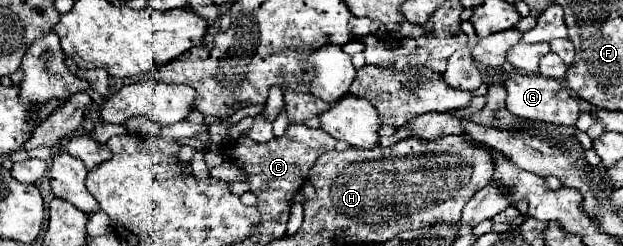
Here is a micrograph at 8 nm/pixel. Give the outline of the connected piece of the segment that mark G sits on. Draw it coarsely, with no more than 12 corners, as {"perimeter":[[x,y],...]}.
{"perimeter":[[537,74],[505,82],[507,110],[557,126],[575,126],[579,100]]}

